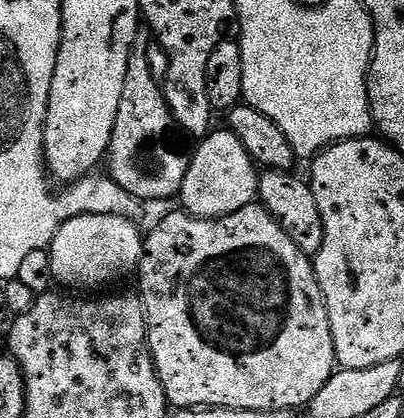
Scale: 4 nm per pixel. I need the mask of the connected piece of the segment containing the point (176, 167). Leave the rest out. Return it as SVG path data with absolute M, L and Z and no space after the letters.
M137 33L130 60L126 64L126 84L122 88L122 100L118 104L118 116L114 120L114 132L108 145L106 174L113 182L126 188L130 196L151 204L163 198L175 199L179 195L192 155L189 139L164 99L163 85L156 79L154 72L150 72L150 38L145 34Z

